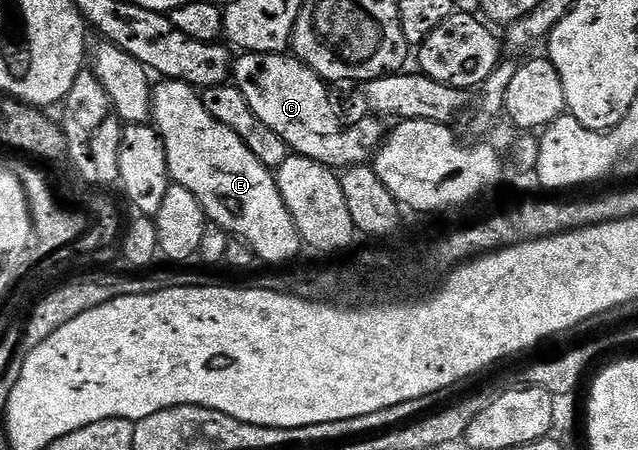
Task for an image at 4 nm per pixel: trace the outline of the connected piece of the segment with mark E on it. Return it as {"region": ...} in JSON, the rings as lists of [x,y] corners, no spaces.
{"region":[[[171,80],[157,81],[152,92],[151,121],[164,142],[169,179],[198,196],[209,223],[220,226],[229,235],[246,239],[261,263],[291,263],[288,261],[302,247],[302,234],[292,219],[289,203],[282,200],[275,173],[263,166],[226,124],[218,124],[206,112],[197,87]]]}

